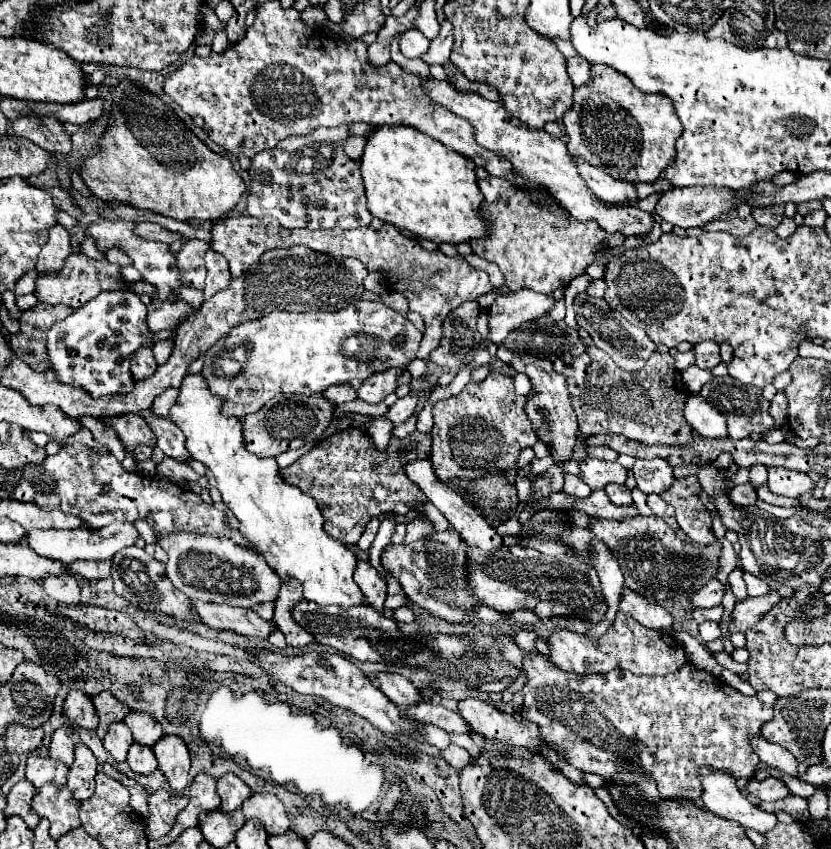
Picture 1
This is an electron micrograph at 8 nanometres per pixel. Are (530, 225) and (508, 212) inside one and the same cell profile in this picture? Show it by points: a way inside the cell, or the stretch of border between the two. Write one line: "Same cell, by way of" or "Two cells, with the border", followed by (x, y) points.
Same cell, by way of (520, 218)

